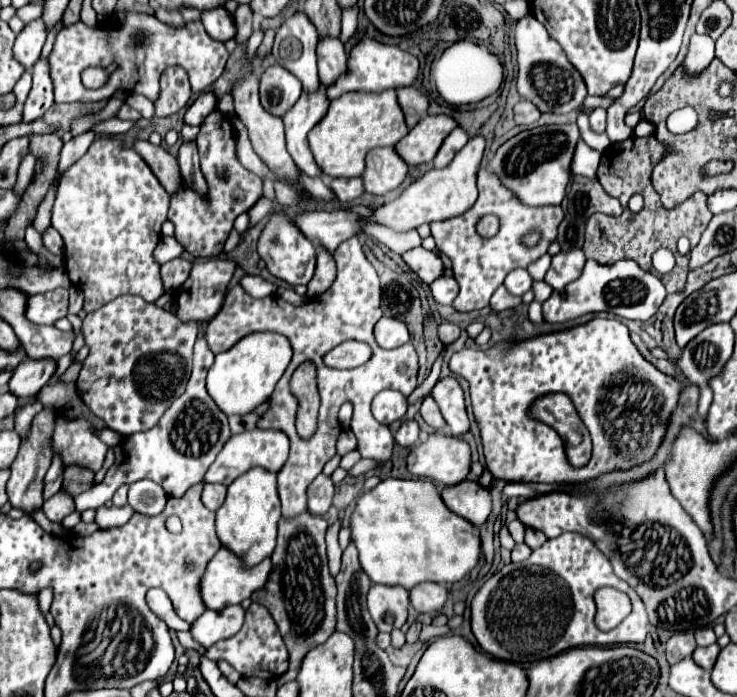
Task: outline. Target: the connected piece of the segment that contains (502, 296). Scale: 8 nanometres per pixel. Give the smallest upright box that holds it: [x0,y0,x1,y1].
[490,285,522,311]

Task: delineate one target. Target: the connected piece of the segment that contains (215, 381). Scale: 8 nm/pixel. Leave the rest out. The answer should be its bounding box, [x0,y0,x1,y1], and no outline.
[206,333,292,415]

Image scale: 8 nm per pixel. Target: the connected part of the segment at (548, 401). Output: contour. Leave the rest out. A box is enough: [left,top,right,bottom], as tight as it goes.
[532,393,592,467]

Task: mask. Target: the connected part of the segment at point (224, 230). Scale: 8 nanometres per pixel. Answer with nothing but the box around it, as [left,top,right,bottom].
[168,111,262,257]

